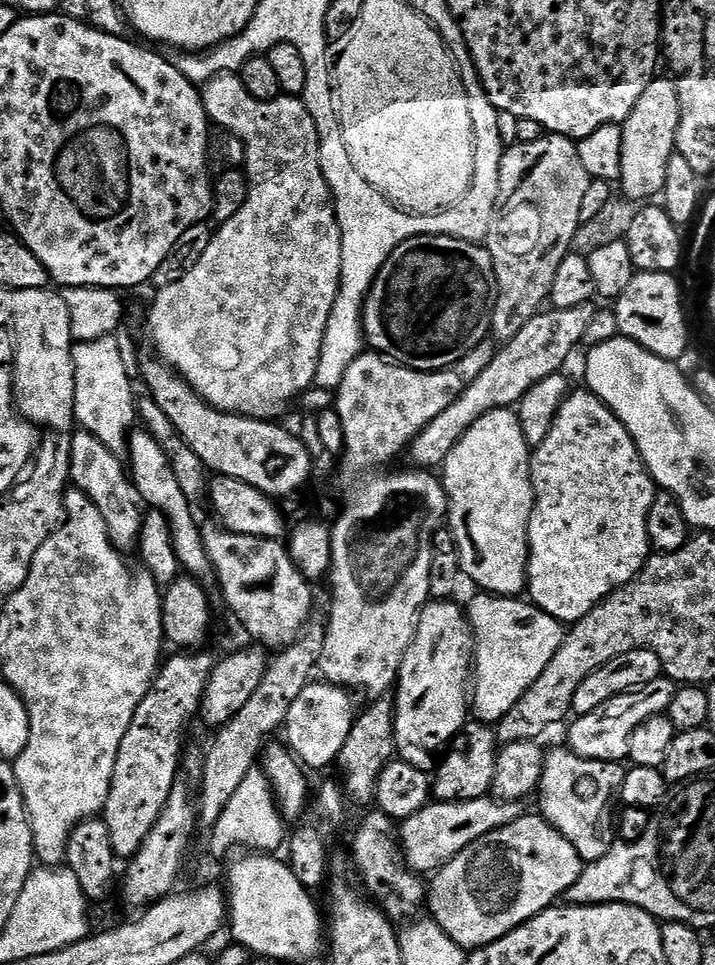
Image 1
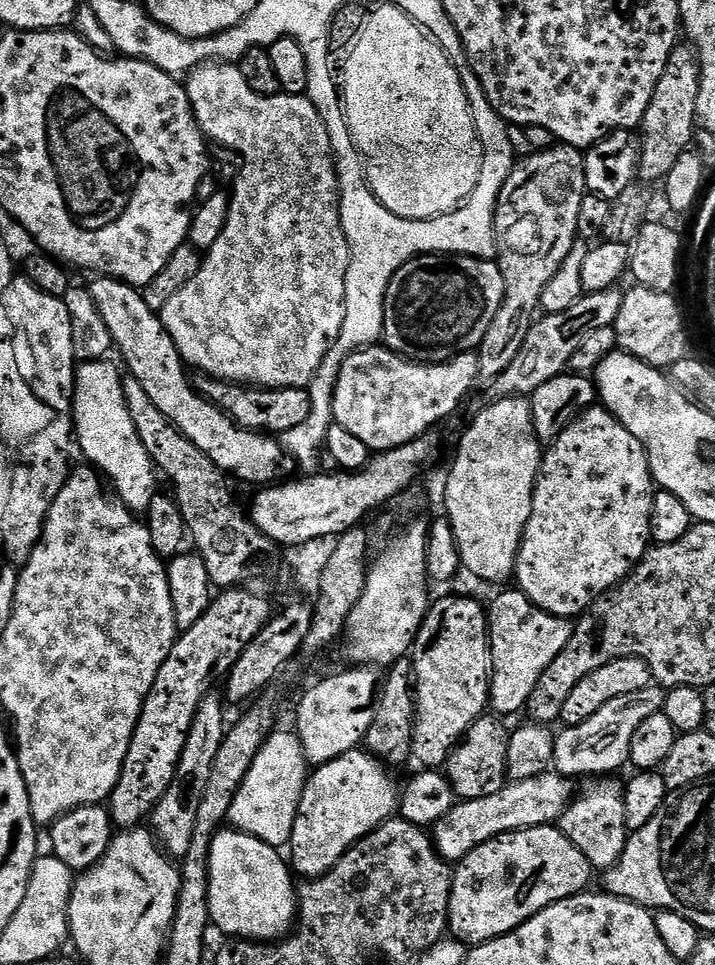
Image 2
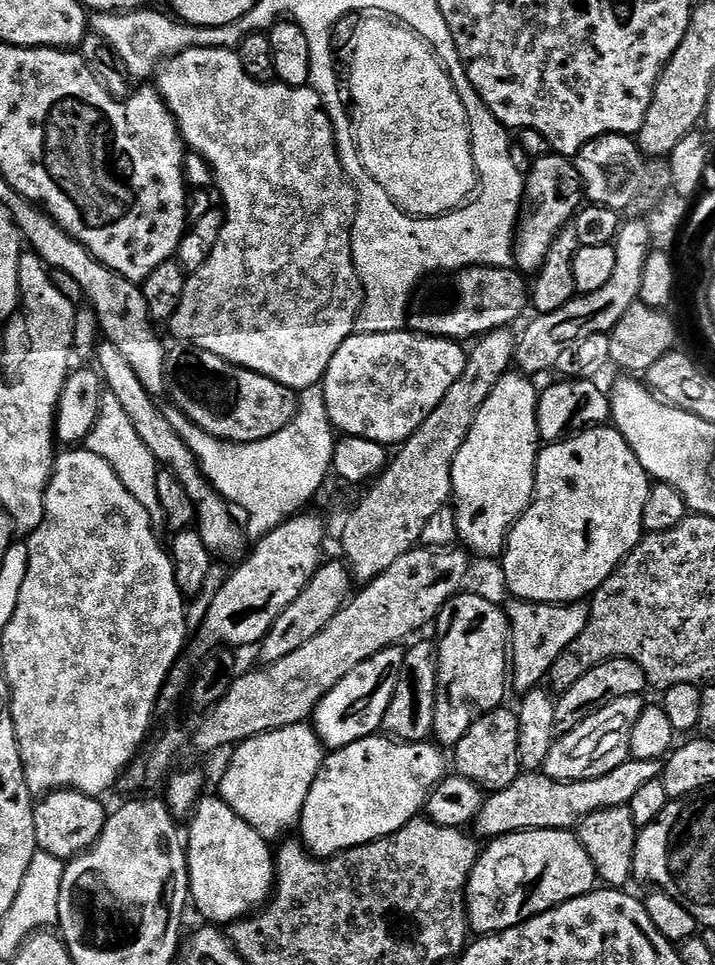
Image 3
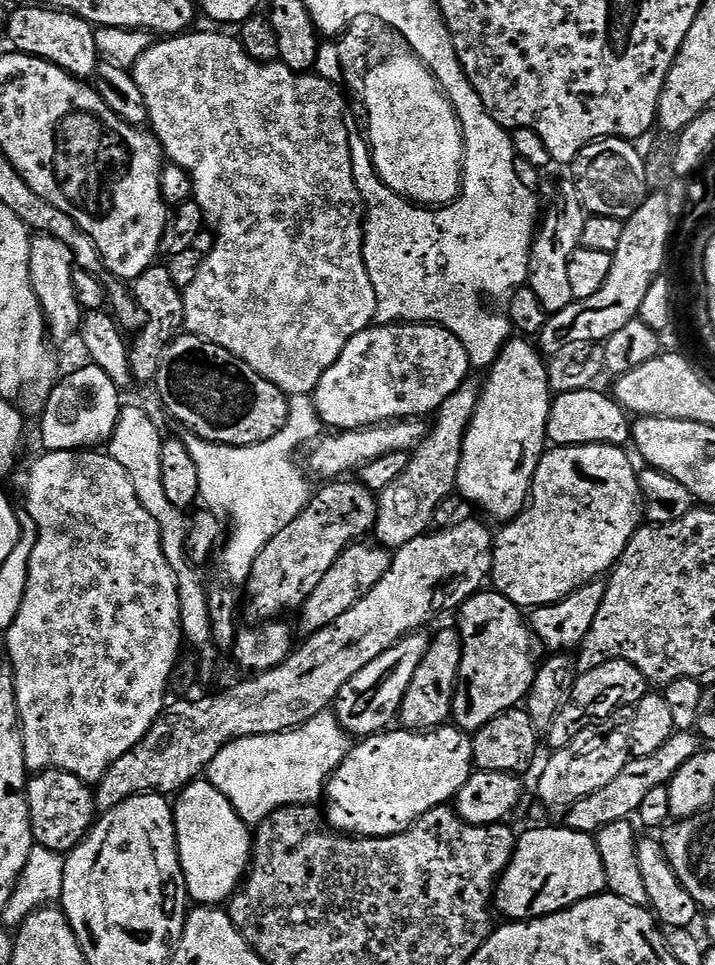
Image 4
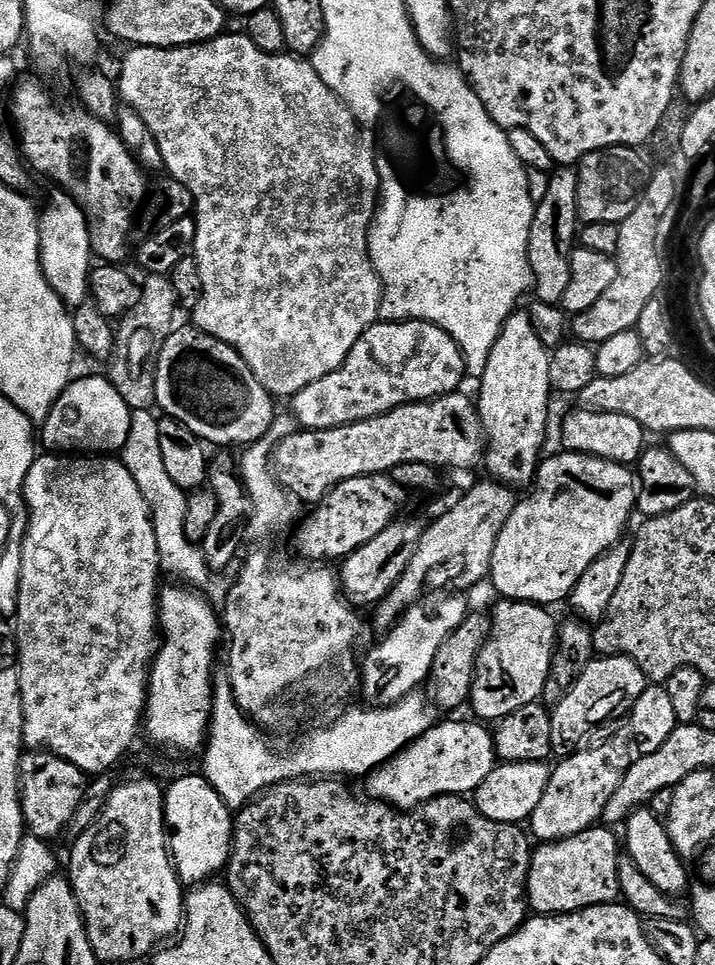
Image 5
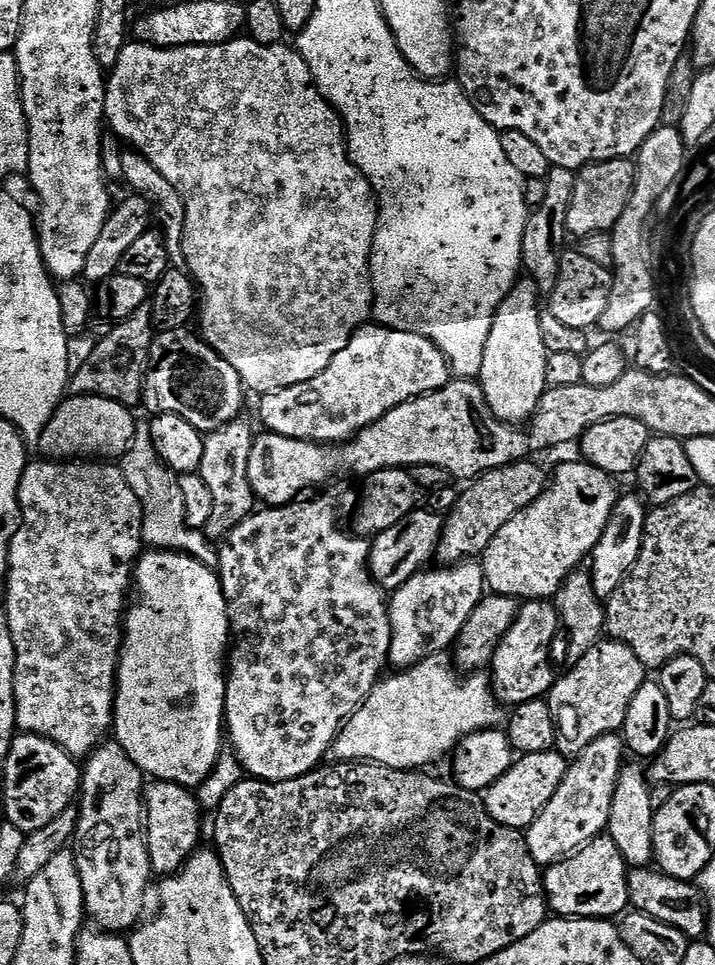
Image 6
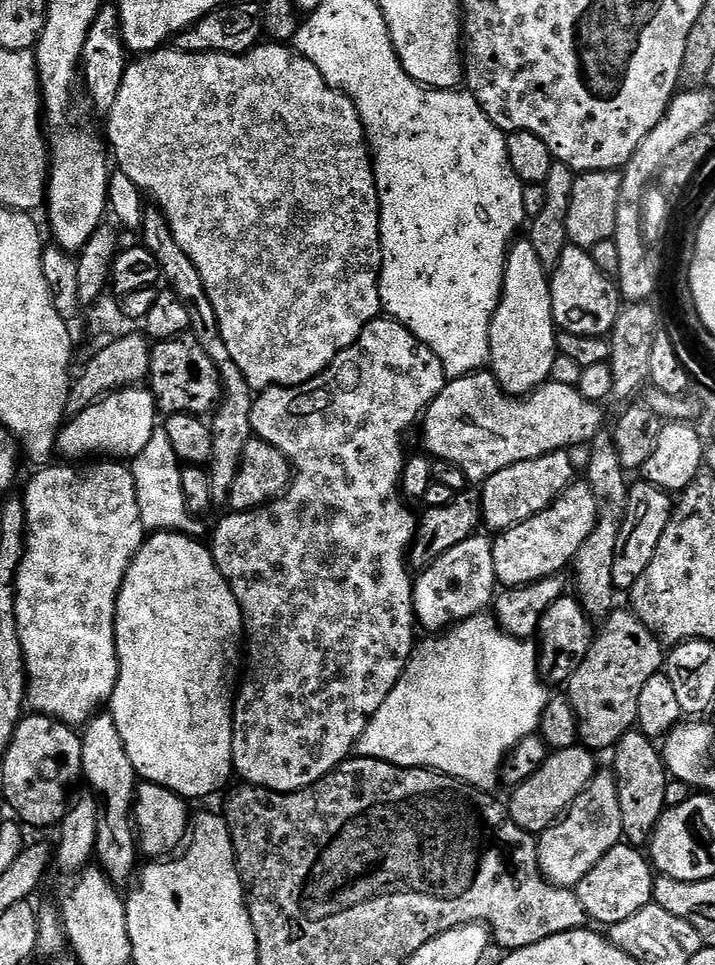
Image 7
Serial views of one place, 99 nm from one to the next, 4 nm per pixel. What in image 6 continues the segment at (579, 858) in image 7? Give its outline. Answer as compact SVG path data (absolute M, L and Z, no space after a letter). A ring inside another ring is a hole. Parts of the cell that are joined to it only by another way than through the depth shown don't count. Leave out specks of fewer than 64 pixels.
M623 735L603 736L582 753L568 767L562 786L554 794L542 812L526 830L528 845L534 858L542 866L551 866L585 848L591 840L597 840L612 823L612 807L620 773L626 767L626 745Z

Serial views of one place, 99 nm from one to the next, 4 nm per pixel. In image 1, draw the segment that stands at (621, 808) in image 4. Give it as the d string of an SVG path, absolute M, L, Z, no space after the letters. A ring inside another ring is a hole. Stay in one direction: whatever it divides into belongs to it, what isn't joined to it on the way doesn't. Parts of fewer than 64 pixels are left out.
M491 795L458 802L430 802L418 814L406 818L398 828L398 847L404 863L417 874L435 873L443 864L449 864L470 842L514 822L522 815L515 800L497 800Z

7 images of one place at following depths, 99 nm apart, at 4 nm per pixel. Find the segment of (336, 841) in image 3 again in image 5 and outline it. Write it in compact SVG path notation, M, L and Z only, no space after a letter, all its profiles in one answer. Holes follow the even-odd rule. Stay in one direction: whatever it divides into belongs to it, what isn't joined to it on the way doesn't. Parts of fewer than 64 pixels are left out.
M443 720L433 724L432 728L426 730L426 734L419 736L415 742L406 745L393 760L387 760L385 764L368 773L367 795L371 799L379 800L380 803L397 810L411 810L439 796L467 797L469 794L475 794L478 786L482 786L482 782L490 778L498 763L492 732L484 729L487 727L480 722L471 724L468 720Z

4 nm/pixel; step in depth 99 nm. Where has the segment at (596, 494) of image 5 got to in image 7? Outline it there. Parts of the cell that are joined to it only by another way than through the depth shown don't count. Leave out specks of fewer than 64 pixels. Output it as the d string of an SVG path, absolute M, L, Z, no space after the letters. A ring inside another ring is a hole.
M573 482L549 508L492 540L497 581L510 589L563 573L594 530L598 516L598 502L591 486L587 482Z

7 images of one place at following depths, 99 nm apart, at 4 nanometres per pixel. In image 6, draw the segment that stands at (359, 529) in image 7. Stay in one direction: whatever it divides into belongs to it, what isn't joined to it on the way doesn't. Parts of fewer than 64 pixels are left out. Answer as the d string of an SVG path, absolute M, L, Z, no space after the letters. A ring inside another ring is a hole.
M376 323L361 328L330 366L310 382L263 393L259 397L263 427L286 438L342 444L383 420L398 406L450 383L450 361L429 336L407 327L383 328ZM320 496L317 500L308 500L312 498L304 498L294 504L288 504L284 508L269 508L265 507L263 510L257 510L252 515L247 516L242 523L236 527L232 533L227 537L225 548L219 549L220 563L218 565L219 575L222 577L224 585L224 596L228 599L228 612L232 618L232 635L234 637L234 647L230 652L230 671L228 672L228 710L226 713L226 732L232 740L236 743L234 749L235 755L238 757L243 769L247 772L249 777L258 780L273 780L274 782L282 782L290 778L298 778L305 776L307 772L312 772L316 768L321 767L325 763L324 755L333 751L337 738L340 737L340 732L343 731L344 725L351 718L351 716L360 708L370 694L375 690L377 684L381 683L382 677L385 675L384 667L389 667L390 661L388 655L390 654L392 646L392 614L390 611L390 600L386 595L385 589L381 588L379 584L373 579L370 571L370 557L372 554L372 545L364 536L353 534L351 531L344 532L344 508L340 504L336 504L336 500L332 496Z

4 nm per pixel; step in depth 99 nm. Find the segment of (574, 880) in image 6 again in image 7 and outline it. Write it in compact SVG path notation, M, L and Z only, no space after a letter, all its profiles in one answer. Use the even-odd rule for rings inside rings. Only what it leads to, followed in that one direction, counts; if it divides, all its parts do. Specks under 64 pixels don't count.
M627 842L616 844L588 874L577 884L574 891L578 902L582 902L582 910L586 910L589 921L597 920L600 924L611 926L630 918L630 914L638 914L638 910L653 903L652 882L654 869L639 847Z

